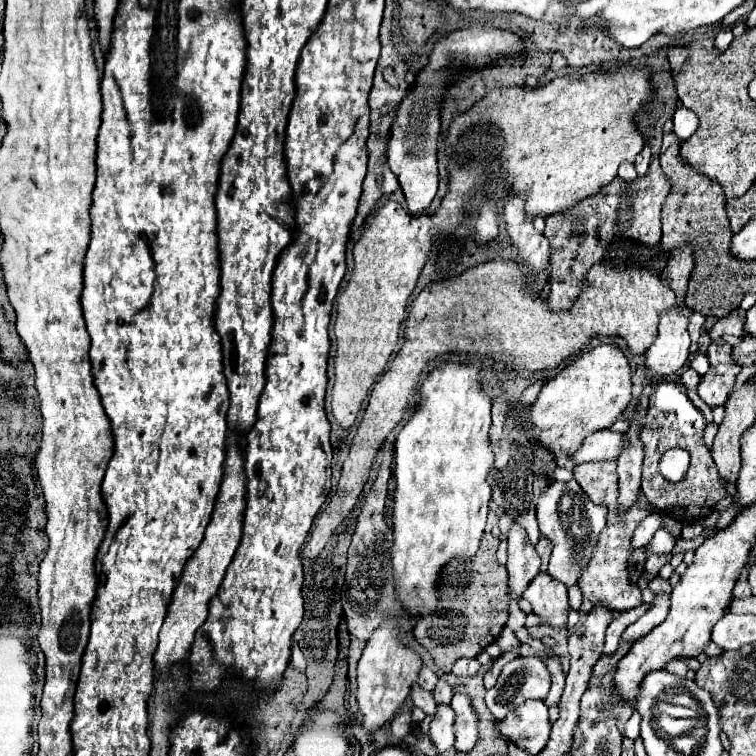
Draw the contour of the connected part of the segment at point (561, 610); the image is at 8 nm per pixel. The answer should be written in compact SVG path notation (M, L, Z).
M548 573L536 575L524 591L524 599L530 601L532 611L552 629L564 629L568 625L568 589L562 583L550 579Z

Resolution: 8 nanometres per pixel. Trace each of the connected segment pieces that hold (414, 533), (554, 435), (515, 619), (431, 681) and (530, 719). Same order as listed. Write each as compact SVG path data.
M444 363L428 375L422 383L422 401L404 425L396 439L396 459L394 459L394 545L392 545L392 571L394 571L394 589L402 609L410 619L418 621L424 615L430 615L438 605L438 579L442 567L452 559L472 559L480 549L480 537L484 533L490 485L486 483L488 473L494 465L494 455L490 449L490 397L482 391L478 383L478 365L460 365Z
M598 345L542 385L536 401L528 407L532 431L554 459L558 455L570 459L586 435L610 429L622 417L630 403L630 389L630 367L624 353L616 345Z
M510 597L510 615L508 615L508 623L506 623L506 627L510 629L510 631L518 631L520 627L524 627L524 621L526 621L526 615L520 611L520 607L518 607L518 599L514 601L512 597Z
M422 667L420 677L418 677L418 685L420 685L422 689L426 689L426 691L432 691L432 689L436 687L436 681L438 681L438 675L436 675L432 669Z
M526 701L512 715L496 721L496 733L530 755L538 755L550 737L548 707L544 701Z

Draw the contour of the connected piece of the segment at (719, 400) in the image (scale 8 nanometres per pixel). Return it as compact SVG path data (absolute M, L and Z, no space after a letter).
M714 341L708 349L710 369L698 385L698 395L708 407L718 407L728 401L734 387L734 379L742 367L732 359L732 345L724 341Z

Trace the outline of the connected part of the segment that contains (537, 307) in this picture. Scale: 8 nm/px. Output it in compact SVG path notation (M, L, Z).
M504 259L474 265L466 273L462 273L454 279L444 279L442 283L432 283L430 287L426 287L410 305L408 319L404 323L404 345L398 351L398 355L394 357L390 369L376 381L376 385L370 393L368 407L364 411L364 419L352 441L350 455L346 457L346 461L342 465L338 491L334 493L334 497L330 499L326 509L318 515L318 519L314 521L314 525L306 537L306 543L302 547L302 557L310 557L310 559L318 557L318 553L324 549L324 545L328 543L334 529L352 513L364 485L370 479L372 463L374 463L378 449L382 447L382 443L386 441L390 431L404 419L404 413L416 405L420 381L422 381L422 375L426 373L424 369L430 363L440 361L444 355L472 353L472 355L492 361L492 369L496 371L494 381L498 383L498 381L504 381L502 377L522 377L524 379L536 371L556 369L568 357L580 353L588 345L588 341L592 341L594 337L622 337L632 355L642 355L648 351L648 347L654 343L654 339L658 335L656 329L658 329L660 315L670 311L670 307L674 307L674 303L676 303L674 291L670 291L670 287L664 285L662 279L654 271L632 269L632 267L614 269L606 263L594 265L588 271L586 291L574 301L570 311L562 311L562 313L554 313L550 309L548 301L540 299L540 295L536 295L530 289L530 285L524 281L522 273L518 271L518 263L504 261Z

